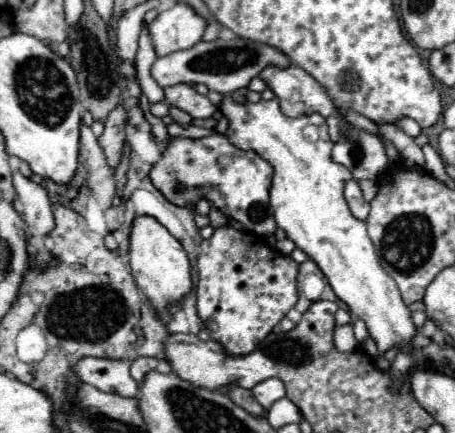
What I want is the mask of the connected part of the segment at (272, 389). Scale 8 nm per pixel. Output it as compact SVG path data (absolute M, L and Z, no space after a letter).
M273 377L273 379L265 379L265 381L257 383L257 385L251 389L251 393L255 395L255 399L257 399L265 409L269 409L275 401L279 401L279 399L285 397L285 385L283 385L283 381L279 381L277 377Z

